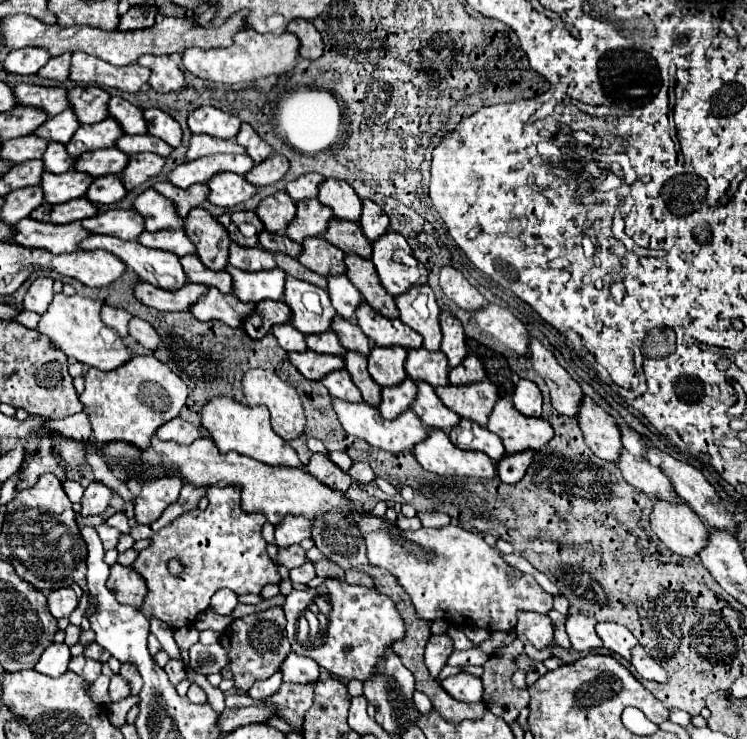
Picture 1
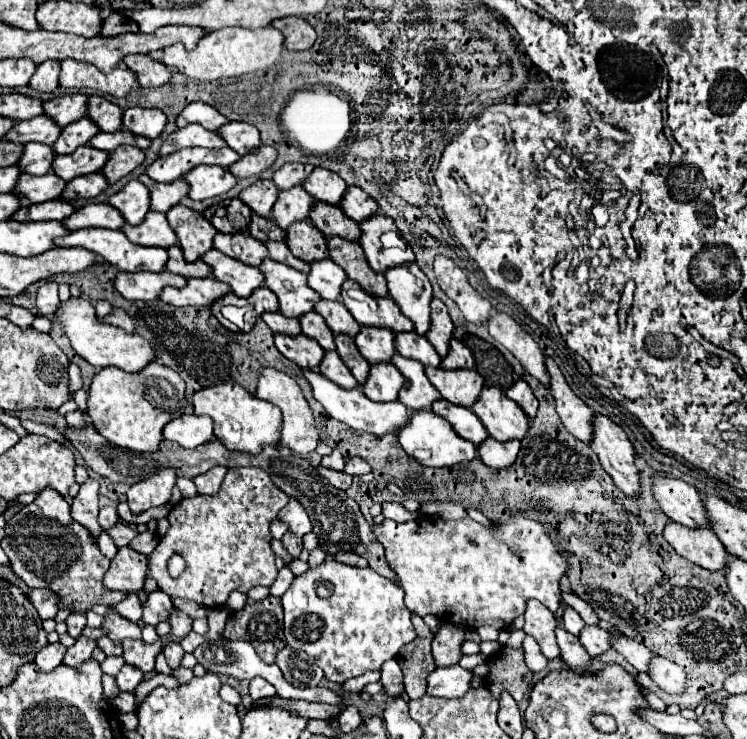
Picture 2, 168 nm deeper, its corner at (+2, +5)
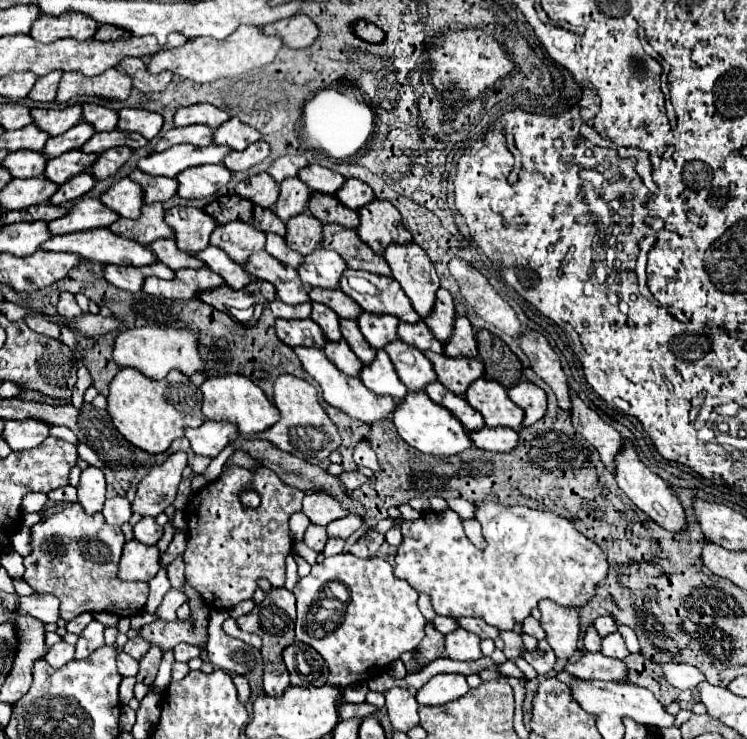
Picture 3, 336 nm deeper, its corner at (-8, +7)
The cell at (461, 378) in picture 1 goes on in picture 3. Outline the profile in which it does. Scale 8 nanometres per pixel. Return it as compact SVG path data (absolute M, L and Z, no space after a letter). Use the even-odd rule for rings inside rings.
M456 317L454 333L444 345L444 355L448 357L478 357L478 345L466 317Z

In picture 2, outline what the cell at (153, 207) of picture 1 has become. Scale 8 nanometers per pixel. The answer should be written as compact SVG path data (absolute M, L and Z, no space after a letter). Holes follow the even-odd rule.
M132 179L118 193L114 193L108 203L120 211L126 223L138 225L150 211L150 193L138 179Z

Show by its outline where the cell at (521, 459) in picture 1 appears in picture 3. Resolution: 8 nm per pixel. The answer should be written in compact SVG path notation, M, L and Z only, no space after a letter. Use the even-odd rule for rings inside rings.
M484 427L480 431L472 431L470 439L476 447L492 453L510 453L510 449L518 447L518 433L508 427Z

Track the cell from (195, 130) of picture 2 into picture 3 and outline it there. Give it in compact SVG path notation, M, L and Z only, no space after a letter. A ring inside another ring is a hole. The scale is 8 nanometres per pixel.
M188 125L188 127L174 127L168 133L162 135L162 139L156 145L156 151L162 153L166 149L170 149L172 145L178 143L190 143L196 147L204 147L204 145L212 145L214 137L212 137L212 129L206 125Z

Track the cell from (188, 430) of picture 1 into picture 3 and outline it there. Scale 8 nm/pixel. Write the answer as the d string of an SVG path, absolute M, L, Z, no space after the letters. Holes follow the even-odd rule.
M206 419L196 429L186 427L184 435L188 437L194 453L216 457L232 439L238 437L238 431L236 431L236 425L232 425L228 421L210 421L210 419Z

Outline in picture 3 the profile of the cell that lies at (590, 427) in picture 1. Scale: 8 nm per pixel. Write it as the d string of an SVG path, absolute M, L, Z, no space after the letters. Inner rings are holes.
M624 439L622 443L622 453L618 453L618 457L614 457L614 465L616 465L616 483L618 487L630 497L630 501L640 507L650 519L658 521L658 525L662 525L668 531L682 531L686 527L686 517L684 517L684 509L680 505L680 501L670 493L670 487L664 479L660 479L656 473L652 473L638 457L636 447L632 445L632 441Z

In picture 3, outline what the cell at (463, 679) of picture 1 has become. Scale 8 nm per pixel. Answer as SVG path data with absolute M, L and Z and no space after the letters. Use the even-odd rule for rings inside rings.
M442 673L432 677L422 689L418 689L418 703L420 705L444 705L448 701L454 701L462 695L468 693L468 683L466 683L466 675L460 673Z

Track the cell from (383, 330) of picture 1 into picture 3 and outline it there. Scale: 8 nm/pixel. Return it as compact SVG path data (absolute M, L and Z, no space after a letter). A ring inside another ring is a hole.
M346 269L344 275L342 275L342 281L340 281L340 289L344 293L348 293L366 313L394 315L404 323L418 323L420 321L420 315L410 305L410 299L406 297L402 287L392 277L382 277L382 275L374 275L374 273L366 273L366 271ZM348 275L356 275L356 277L368 279L378 289L378 293L372 297L372 295L362 295L362 293L350 289Z

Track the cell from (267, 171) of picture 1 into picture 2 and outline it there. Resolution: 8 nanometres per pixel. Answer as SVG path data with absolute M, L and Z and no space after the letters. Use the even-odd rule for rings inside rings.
M260 145L258 149L250 151L248 155L240 157L234 165L230 165L228 171L238 179L260 175L274 163L274 159L276 159L276 149L270 145Z

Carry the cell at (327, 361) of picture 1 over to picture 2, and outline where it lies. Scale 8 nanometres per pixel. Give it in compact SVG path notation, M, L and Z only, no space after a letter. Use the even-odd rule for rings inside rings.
M274 333L274 343L276 349L290 361L298 363L302 369L312 369L318 371L320 359L324 355L324 349L316 343L316 339L310 339L306 335L284 335L284 333Z

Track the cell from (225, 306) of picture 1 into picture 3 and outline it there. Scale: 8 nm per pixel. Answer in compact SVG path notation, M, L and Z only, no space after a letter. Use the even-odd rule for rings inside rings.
M180 269L172 281L164 281L158 277L148 277L144 283L144 291L156 297L168 299L194 299L198 293L226 285L222 277L214 271L202 269Z

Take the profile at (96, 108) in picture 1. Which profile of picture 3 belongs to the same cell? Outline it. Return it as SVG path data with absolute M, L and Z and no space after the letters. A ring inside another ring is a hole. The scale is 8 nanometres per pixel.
M82 103L68 105L64 109L32 109L34 123L48 135L60 135L70 129L74 123L82 121Z

